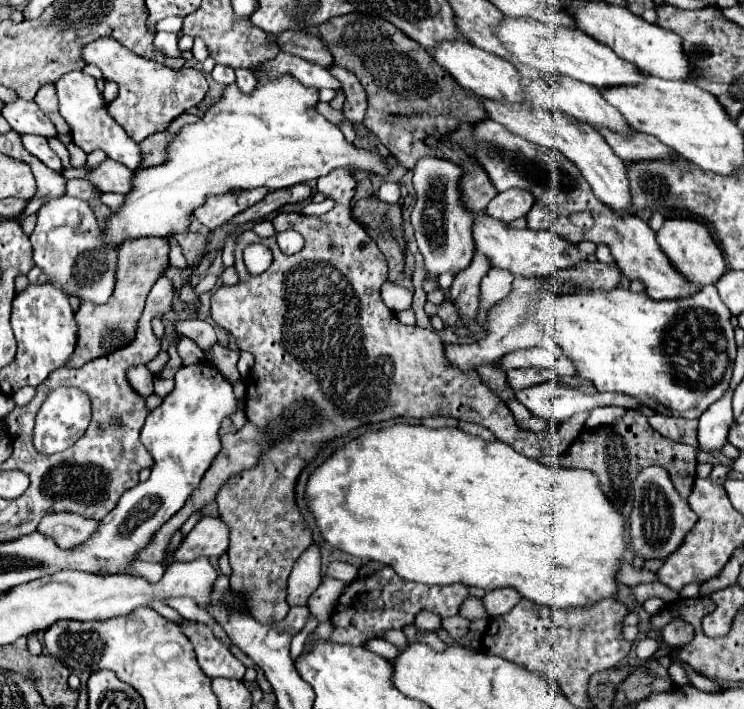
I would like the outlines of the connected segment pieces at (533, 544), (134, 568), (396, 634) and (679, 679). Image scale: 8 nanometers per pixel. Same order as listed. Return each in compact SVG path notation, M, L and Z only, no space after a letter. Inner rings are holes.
M394 424L384 430L366 432L364 436L348 442L342 450L338 450L322 466L318 466L314 470L314 474L308 478L308 484L306 484L306 498L308 498L308 508L314 514L322 536L334 548L348 552L352 556L358 556L362 560L380 562L384 566L390 566L402 580L408 580L408 582L420 582L420 584L430 584L430 586L464 584L464 586L478 586L484 590L514 588L522 598L526 598L534 604L556 608L556 610L584 608L602 598L618 596L616 574L620 570L622 558L626 558L626 552L628 552L626 528L624 528L626 520L608 502L596 474L592 474L588 470L580 470L580 468L562 468L562 466L540 464L534 458L526 458L526 456L514 452L508 444L504 444L500 440L486 442L482 438L464 434L458 428L426 428L422 424L418 424L418 426Z
M135 560L128 568L128 573L143 576L151 583L159 581L164 571L165 568L159 563L148 563L140 560Z
M391 630L388 632L384 632L378 636L380 639L384 639L392 644L394 644L397 648L405 648L407 639L402 630Z
M674 662L674 664L670 666L670 676L672 676L672 680L674 680L678 686L686 686L686 684L690 684L690 678L688 678L686 670L684 670L678 662Z

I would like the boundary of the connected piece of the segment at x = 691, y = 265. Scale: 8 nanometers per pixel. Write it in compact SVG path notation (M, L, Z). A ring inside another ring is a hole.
M666 218L664 226L656 232L656 242L660 242L660 248L668 254L668 258L672 258L672 264L678 270L700 286L714 284L726 272L724 254L710 236L708 226L694 218Z

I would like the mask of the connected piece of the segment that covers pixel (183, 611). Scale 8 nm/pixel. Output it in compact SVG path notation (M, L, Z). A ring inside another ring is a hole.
M172 598L172 600L166 600L166 604L170 606L170 608L174 608L182 618L188 618L188 620L198 620L198 622L204 622L204 624L208 624L208 626L212 626L214 630L216 630L216 636L220 636L228 646L230 646L230 642L228 642L228 636L224 634L224 630L212 620L212 616L210 614L206 614L206 610L204 608L198 608L196 606L196 602L192 600L192 598Z

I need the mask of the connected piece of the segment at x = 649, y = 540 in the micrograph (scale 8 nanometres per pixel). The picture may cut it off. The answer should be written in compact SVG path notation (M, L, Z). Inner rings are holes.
M660 466L644 468L634 482L634 506L630 512L630 552L634 550L636 556L646 560L664 560L682 544L684 536L692 530L694 524L696 514L688 506L688 500L676 492L668 472L664 472Z

